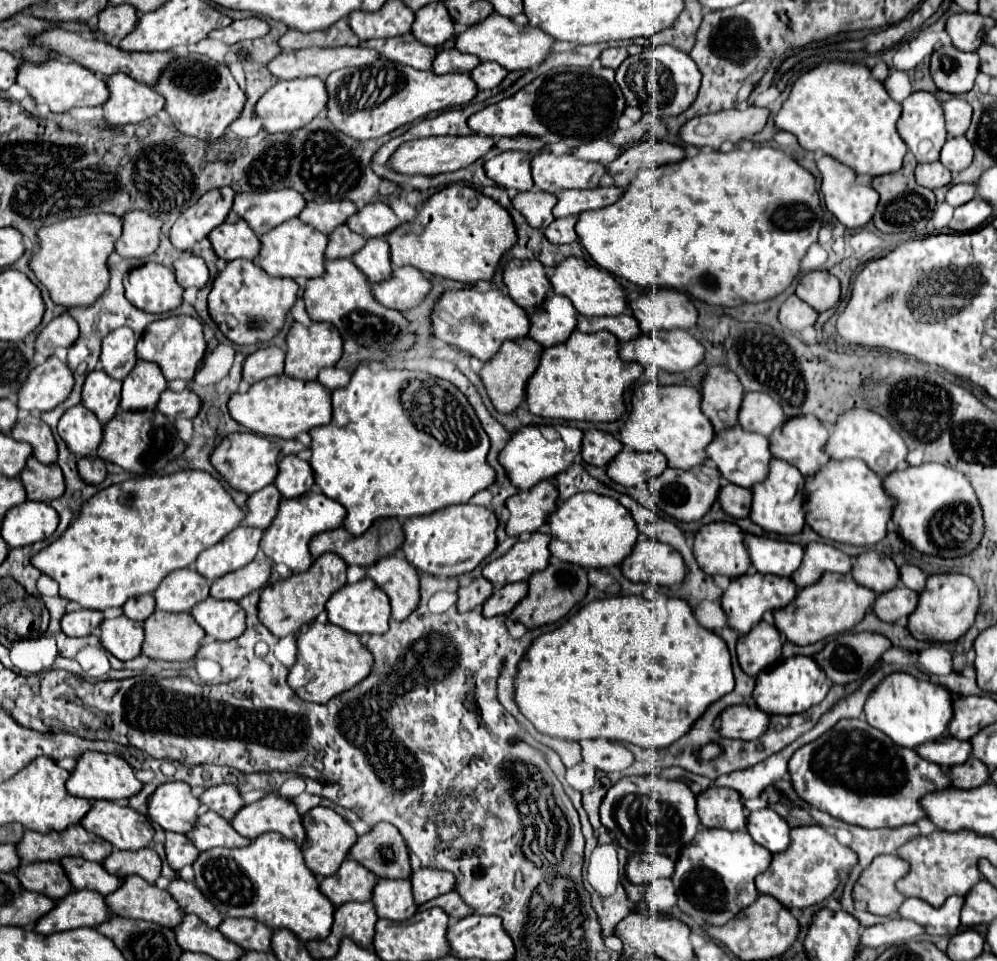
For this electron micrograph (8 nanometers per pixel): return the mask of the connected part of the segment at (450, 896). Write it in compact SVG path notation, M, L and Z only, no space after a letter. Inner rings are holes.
M456 891L446 893L446 895L440 895L440 897L432 899L432 901L428 901L426 905L420 905L420 911L422 911L422 909L428 909L428 907L442 907L450 917L454 917L454 921L458 921L458 919L474 913L474 911L458 897Z

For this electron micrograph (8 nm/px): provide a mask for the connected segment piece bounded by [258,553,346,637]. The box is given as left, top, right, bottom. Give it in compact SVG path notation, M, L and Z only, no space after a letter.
M324 553L320 559L314 559L308 571L292 573L286 579L270 583L260 593L258 603L258 619L278 637L298 635L300 629L306 629L318 613L324 611L326 601L346 585L346 563L336 557L336 553Z

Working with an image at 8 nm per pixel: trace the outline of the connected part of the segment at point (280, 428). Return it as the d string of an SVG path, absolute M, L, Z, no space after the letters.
M276 375L250 385L246 393L234 393L228 401L228 411L234 421L252 433L264 437L294 439L298 433L326 425L332 419L330 397L332 391L316 381L296 381L286 375Z

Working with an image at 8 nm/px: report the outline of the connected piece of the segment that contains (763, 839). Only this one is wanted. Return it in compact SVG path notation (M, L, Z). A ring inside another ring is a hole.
M770 807L752 811L748 815L746 829L758 845L766 847L772 853L780 853L790 845L790 827L788 827L788 823Z

